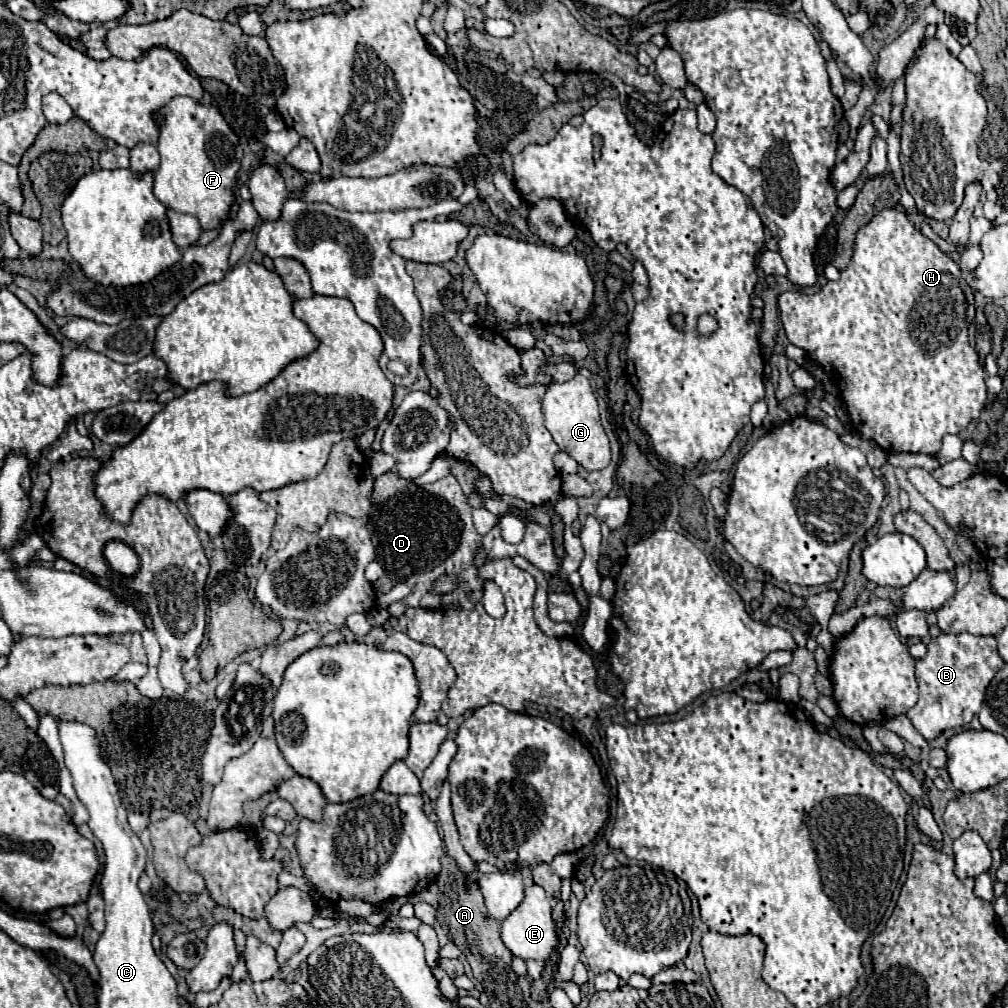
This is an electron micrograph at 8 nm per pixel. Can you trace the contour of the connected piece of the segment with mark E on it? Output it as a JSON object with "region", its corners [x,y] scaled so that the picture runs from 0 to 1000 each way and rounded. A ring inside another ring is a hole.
{"region":[[[525,877],[521,881],[521,893],[497,917],[497,931],[499,931],[499,937],[519,952],[525,952],[525,950],[537,952],[537,954],[545,952],[545,948],[553,938],[553,927],[551,927],[551,915],[547,911],[547,897],[537,879]]]}

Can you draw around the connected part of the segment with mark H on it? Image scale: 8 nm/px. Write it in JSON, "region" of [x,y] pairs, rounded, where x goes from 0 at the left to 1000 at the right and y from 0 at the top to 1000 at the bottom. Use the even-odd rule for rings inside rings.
{"region":[[[876,208],[864,216],[856,226],[852,226],[848,234],[848,246],[846,256],[842,264],[834,270],[834,276],[830,280],[820,280],[811,292],[795,292],[795,290],[777,290],[773,294],[773,315],[779,325],[783,341],[799,347],[805,357],[813,359],[818,369],[824,369],[828,383],[832,383],[832,389],[838,397],[838,403],[842,407],[842,413],[846,417],[846,423],[852,427],[856,435],[868,437],[876,446],[880,448],[914,448],[928,452],[934,446],[934,437],[938,431],[949,431],[959,425],[963,417],[969,417],[973,407],[977,405],[979,397],[979,385],[977,385],[977,367],[971,361],[969,347],[961,341],[959,335],[959,323],[961,323],[961,302],[957,298],[957,292],[951,284],[953,268],[951,264],[936,252],[922,236],[918,236],[912,228],[906,226],[906,222],[900,218],[896,208]]]}

